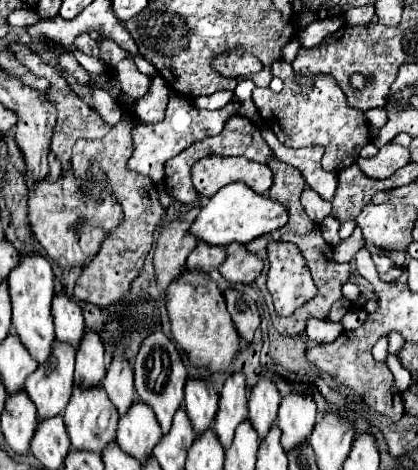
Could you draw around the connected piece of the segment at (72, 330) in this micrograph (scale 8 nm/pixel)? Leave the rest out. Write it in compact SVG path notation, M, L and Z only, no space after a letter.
M59 291L53 299L53 319L55 319L55 335L57 341L71 345L77 349L85 335L85 325L83 325L83 313L77 301L69 299L63 291Z

